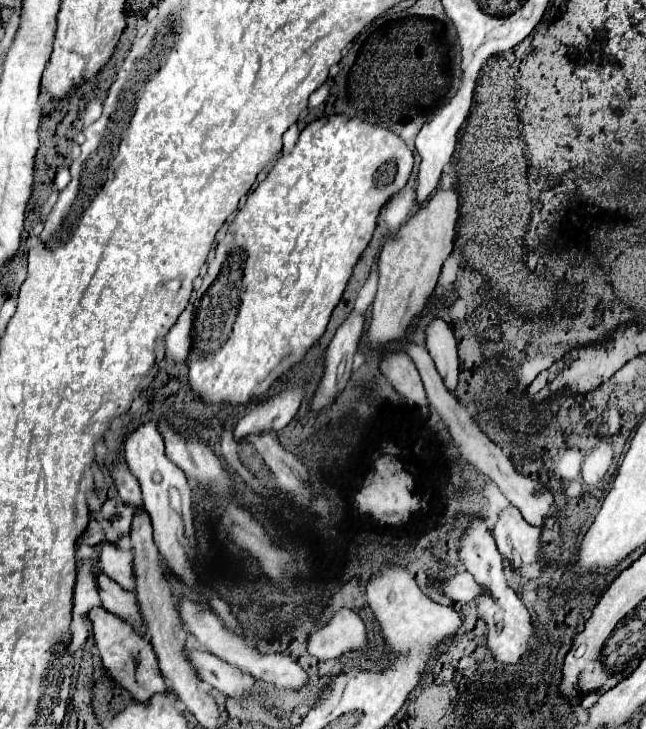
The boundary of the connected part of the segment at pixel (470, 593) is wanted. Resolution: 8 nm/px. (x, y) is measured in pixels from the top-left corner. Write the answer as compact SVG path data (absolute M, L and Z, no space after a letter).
M468 572L456 574L454 578L450 578L450 582L444 580L434 580L434 584L438 586L438 590L442 594L446 594L452 600L462 600L462 602L472 602L476 600L480 594L486 592L486 588L482 588L478 582L474 582L474 578Z

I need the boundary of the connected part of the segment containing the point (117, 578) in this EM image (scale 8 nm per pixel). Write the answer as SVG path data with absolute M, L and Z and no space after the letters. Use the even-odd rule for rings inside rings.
M104 544L98 552L98 564L100 564L100 570L104 570L104 574L110 576L114 582L118 582L124 590L136 588L130 550L122 550L118 546Z

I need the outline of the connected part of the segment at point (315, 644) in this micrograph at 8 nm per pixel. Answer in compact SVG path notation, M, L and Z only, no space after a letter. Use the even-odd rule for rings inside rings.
M338 610L326 626L308 638L308 652L318 660L338 658L346 652L368 654L370 644L362 618L354 610Z

